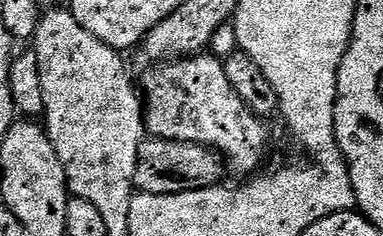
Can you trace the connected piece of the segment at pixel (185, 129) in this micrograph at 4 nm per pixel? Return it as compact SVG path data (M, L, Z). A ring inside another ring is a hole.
M198 54L190 56L188 58L182 58L180 60L174 60L172 62L162 63L160 66L152 69L153 73L145 80L145 92L143 88L143 119L145 121L145 130L150 137L158 136L164 140L178 140L179 142L195 142L196 144L202 144L208 148L215 148L225 158L228 171L233 172L237 178L249 178L254 175L262 167L261 163L265 160L265 151L269 148L269 128L262 117L257 116L249 109L243 102L243 98L239 98L239 94L235 94L235 90L231 86L231 82L227 82L227 74L225 73L224 63L218 57L212 54Z

